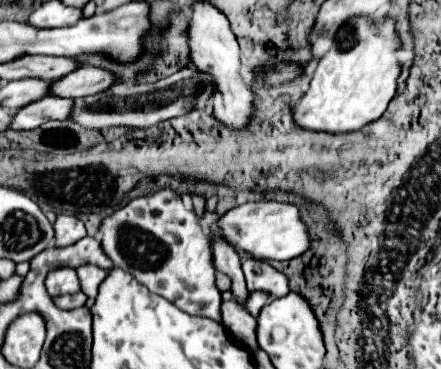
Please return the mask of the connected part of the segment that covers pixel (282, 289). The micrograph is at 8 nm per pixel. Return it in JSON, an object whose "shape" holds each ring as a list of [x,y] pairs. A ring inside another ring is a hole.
{"shape":[[[245,258],[241,266],[243,266],[243,274],[245,274],[245,280],[247,280],[249,292],[261,288],[261,290],[271,292],[275,298],[281,298],[281,296],[285,296],[285,292],[289,292],[287,276],[277,272],[269,262]]]}

